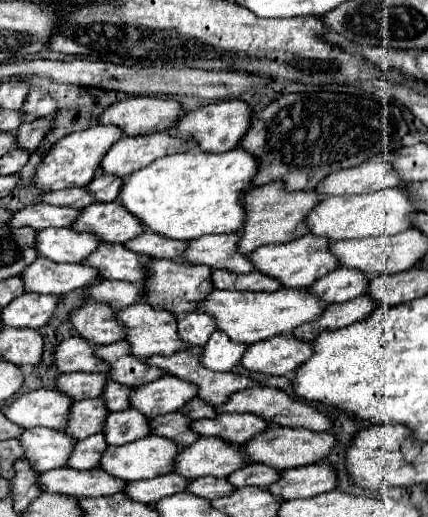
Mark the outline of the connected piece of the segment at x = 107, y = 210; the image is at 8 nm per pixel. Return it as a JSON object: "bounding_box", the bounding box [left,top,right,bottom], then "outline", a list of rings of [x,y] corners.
{"bounding_box":[71,201,145,243],"outline":[[[115,201],[93,203],[91,207],[81,209],[77,223],[71,223],[71,229],[77,233],[93,233],[107,243],[125,243],[145,231],[141,223]]]}

